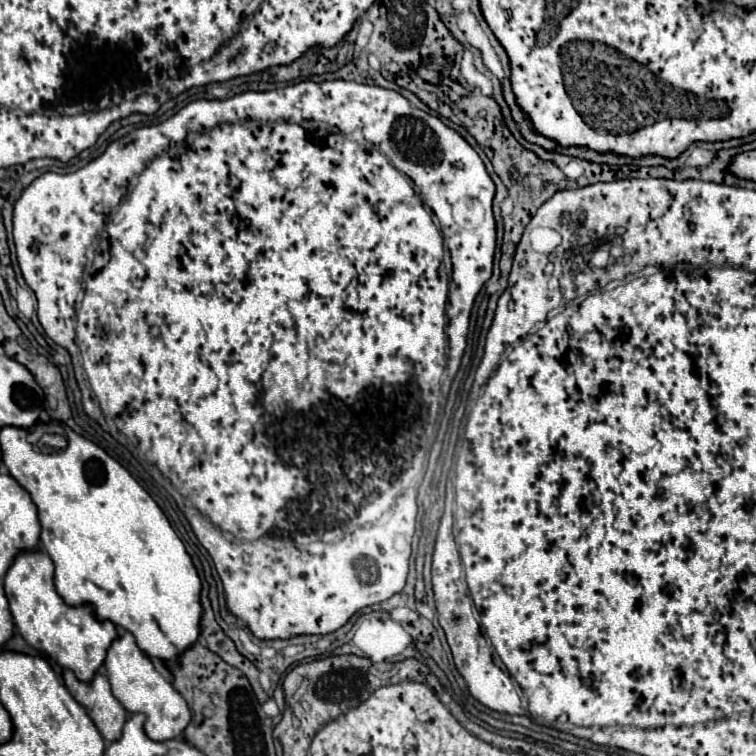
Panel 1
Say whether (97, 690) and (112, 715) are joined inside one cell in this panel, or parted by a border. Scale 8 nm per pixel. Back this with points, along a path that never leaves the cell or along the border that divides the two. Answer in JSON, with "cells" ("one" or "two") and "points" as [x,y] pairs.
{"cells":"one","points":[[104,705]]}

